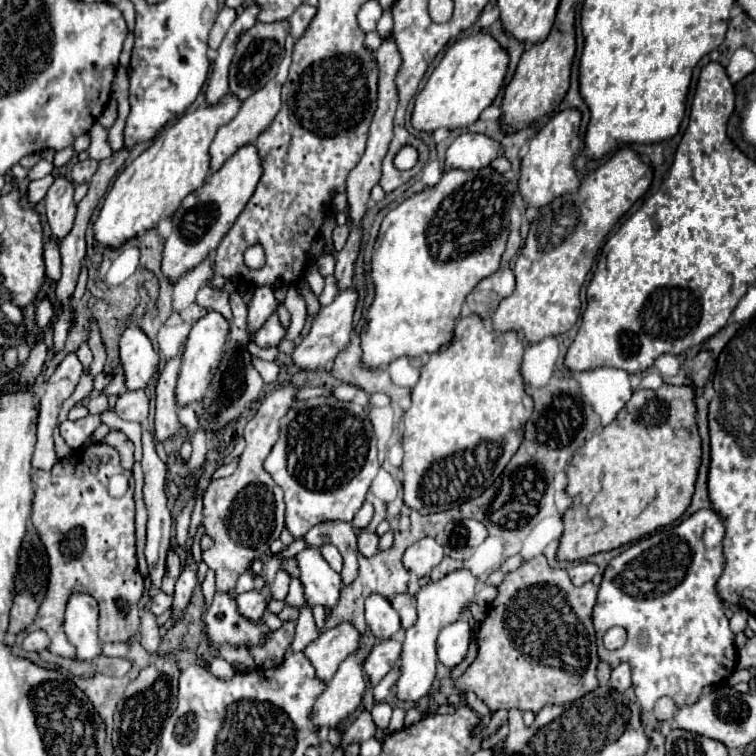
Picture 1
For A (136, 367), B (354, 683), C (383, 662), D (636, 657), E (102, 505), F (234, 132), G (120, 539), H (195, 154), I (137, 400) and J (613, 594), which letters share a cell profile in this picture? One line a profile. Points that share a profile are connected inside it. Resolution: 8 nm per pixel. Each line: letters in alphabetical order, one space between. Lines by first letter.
A
B
C
D J
E G
F
H
I

